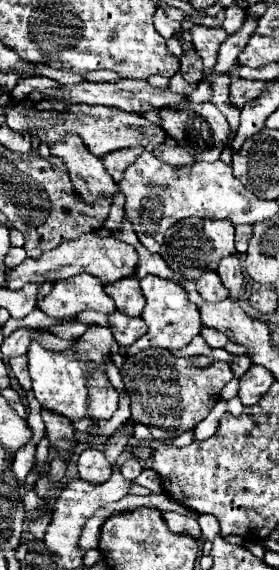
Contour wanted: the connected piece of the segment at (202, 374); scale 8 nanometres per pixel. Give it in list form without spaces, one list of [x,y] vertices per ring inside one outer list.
[[[148,348],[124,358],[122,380],[132,400],[134,422],[184,434],[202,422],[214,408],[220,400],[220,390],[232,380],[232,370],[226,362],[214,362],[208,368],[194,368],[190,358],[176,358],[164,348]]]

